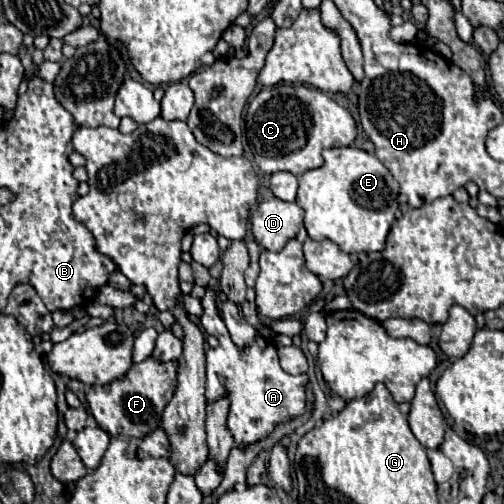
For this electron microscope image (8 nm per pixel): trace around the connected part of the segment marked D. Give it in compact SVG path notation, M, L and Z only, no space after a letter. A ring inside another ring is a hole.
M279 198L263 200L251 214L251 232L259 244L279 252L287 240L295 238L303 224L303 208L297 202Z

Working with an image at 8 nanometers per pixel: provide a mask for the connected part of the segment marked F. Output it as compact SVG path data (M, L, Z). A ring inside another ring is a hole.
M151 358L141 364L133 364L129 372L105 386L87 386L87 408L101 430L115 438L143 438L151 430L159 428L165 404L175 394L175 362L159 364Z

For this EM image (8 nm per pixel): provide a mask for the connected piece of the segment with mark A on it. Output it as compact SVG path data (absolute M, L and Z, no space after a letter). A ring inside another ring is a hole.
M207 288L203 304L203 316L201 326L207 334L215 336L219 340L219 348L207 352L207 390L205 398L207 402L221 400L223 396L229 398L229 414L227 414L227 428L233 434L235 446L245 450L251 444L265 440L277 424L285 424L301 414L305 414L305 386L307 386L307 374L291 376L279 366L277 350L271 340L265 340L257 336L251 346L239 348L233 344L221 316L215 304L215 294L211 288Z

